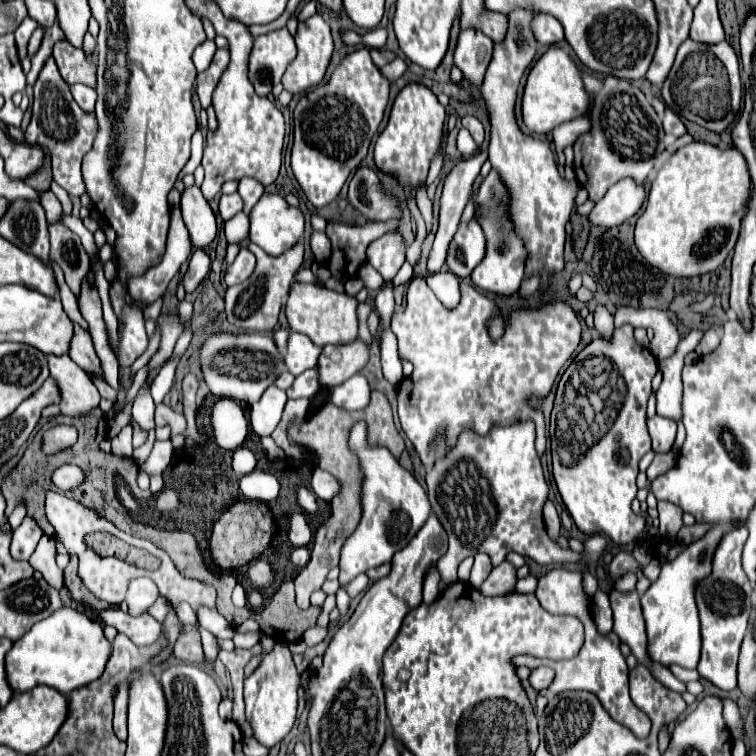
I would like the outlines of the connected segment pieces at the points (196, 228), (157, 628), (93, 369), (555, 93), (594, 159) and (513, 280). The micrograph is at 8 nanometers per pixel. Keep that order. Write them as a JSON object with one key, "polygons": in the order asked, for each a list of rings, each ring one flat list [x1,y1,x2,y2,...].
{"polygons":[[[191,186,181,196,183,222,189,230,189,240,193,248,209,246,217,236,217,222,211,206,203,198,197,186]],[[77,602,79,606,83,606,85,610,93,612,103,624,107,626,115,626,117,632,123,632,129,636,131,642,135,642,137,646,147,646,153,640,159,638,161,634,161,624,151,616,151,614,143,614,143,616,129,616,127,612,123,612,121,608,105,608,105,610,95,610,93,606,89,606,87,602]],[[73,322,73,340,69,342,69,358,77,362,85,372,101,374,101,364,93,350,91,336,77,322]],[[559,52,543,54,531,68,529,78,525,82,523,102,521,102,521,114,525,126,535,134,546,135,567,120,585,116,587,110,589,110,589,96,585,92,585,86,581,82,579,70,573,64,573,60,567,54,559,54]],[[605,76,603,88,595,94,591,106,591,130,581,134,573,144,577,182,589,192,591,202,599,202,609,186,621,178,633,178,637,184,645,182,657,158,665,150,661,118,649,108,643,92,627,80]],[[491,170,477,192,477,202,481,204,481,212,477,214,477,222,481,224,485,238,487,238,487,254,481,260,481,264,473,270,471,280,477,288,491,292,491,294,499,294,499,296,511,296,519,290,519,284,523,280,523,270,525,270,525,248,521,238,513,232,513,226,509,224,507,218,507,210,505,210,505,186,499,180,499,174,495,170]]]}

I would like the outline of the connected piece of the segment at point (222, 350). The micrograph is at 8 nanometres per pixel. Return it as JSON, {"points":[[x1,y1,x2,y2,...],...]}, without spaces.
{"points":[[215,332,199,348,199,364,209,392,217,398,231,398,253,404,285,370,283,356,269,334,255,332]]}

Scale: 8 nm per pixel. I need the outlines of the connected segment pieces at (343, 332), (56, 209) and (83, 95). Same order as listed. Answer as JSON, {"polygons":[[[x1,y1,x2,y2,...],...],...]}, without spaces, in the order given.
{"polygons":[[[293,284,287,300,287,322,293,332,301,332,311,338,315,346,325,344,349,344,359,338,359,318,357,318,357,298,351,298,343,292,319,288,315,284]],[[49,190,49,192,41,192,41,202,43,202,43,208,45,208,45,212,47,212,49,224,61,222,61,220,63,220,61,202,55,198,55,194,53,194,51,190]],[[73,84,73,86,71,86,71,92,73,92,75,102,77,102,85,112,93,112,93,110,95,110,95,102,97,102,97,92,95,92,95,88,89,88,89,86,83,86,83,84]]]}

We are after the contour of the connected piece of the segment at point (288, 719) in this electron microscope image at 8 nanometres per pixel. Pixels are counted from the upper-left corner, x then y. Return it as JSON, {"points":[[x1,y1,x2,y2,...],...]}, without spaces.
{"points":[[275,644,273,652,263,656,259,668,245,678,245,714,247,722,253,728,253,736,259,744,273,748,289,734,297,714,299,686,301,686,301,676,295,668,287,644]]}

